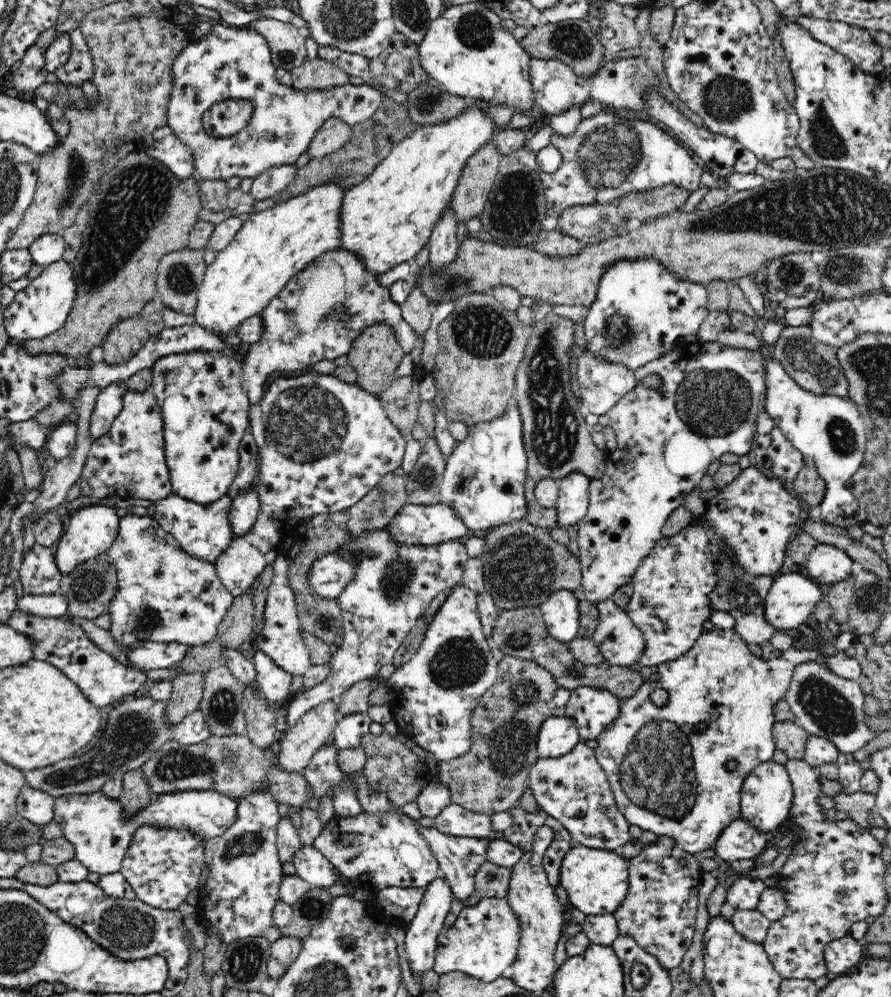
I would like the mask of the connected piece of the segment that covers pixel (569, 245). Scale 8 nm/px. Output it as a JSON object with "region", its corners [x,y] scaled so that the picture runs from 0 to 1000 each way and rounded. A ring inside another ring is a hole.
{"region":[[[625,227],[621,231],[608,230],[597,248],[612,257],[644,257],[657,247],[649,240],[631,234]]]}

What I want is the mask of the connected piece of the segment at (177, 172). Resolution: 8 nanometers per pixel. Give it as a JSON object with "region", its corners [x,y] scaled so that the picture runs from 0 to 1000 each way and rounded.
{"region":[[[191,127],[175,129],[164,143],[162,150],[168,157],[178,160],[201,181],[220,176],[218,154],[202,141]]]}

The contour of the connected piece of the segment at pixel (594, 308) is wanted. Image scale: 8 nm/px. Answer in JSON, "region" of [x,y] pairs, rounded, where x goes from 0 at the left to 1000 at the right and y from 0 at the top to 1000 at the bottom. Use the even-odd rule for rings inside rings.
{"region":[[[734,260],[695,262],[678,271],[671,283],[669,301],[660,308],[652,329],[655,347],[710,372],[744,358],[749,349],[772,335],[780,335],[795,313],[790,284],[759,279]]]}

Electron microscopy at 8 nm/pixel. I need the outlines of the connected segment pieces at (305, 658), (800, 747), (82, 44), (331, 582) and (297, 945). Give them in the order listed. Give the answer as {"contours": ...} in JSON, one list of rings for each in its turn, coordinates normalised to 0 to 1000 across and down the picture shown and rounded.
{"contours":[[[[315,554],[310,558],[310,562],[304,567],[306,579],[305,586],[301,590],[301,600],[299,608],[301,612],[296,618],[296,630],[286,646],[303,661],[322,676],[340,678],[350,668],[348,654],[339,639],[340,630],[334,619],[334,612],[331,607],[331,597],[324,588],[324,566],[321,558]]],[[[871,724],[868,731],[868,740],[872,751],[879,752],[886,761],[898,762],[902,760],[907,734],[897,727],[883,724]]],[[[89,28],[80,30],[77,37],[80,51],[76,60],[63,68],[62,74],[64,82],[72,85],[91,86],[105,76],[104,56]]],[[[383,553],[360,558],[350,565],[345,583],[357,599],[378,602],[398,577],[400,563]]],[[[314,939],[309,945],[304,946],[304,957],[300,963],[300,974],[302,981],[314,983],[323,969],[334,959],[338,952],[338,942]]]]}

